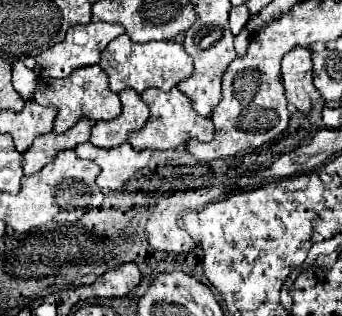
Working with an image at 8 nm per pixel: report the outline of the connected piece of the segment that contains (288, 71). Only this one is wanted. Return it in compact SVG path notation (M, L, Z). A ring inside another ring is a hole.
M294 47L282 59L282 81L286 87L288 103L292 103L298 111L308 113L312 109L312 51L304 47Z

